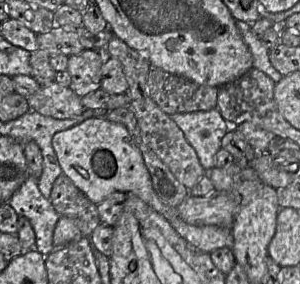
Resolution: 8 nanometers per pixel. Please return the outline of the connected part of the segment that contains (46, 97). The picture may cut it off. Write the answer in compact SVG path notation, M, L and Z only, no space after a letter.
M55 80L48 85L42 85L36 93L25 98L30 110L56 119L74 118L85 110L81 97L70 87L64 87Z

